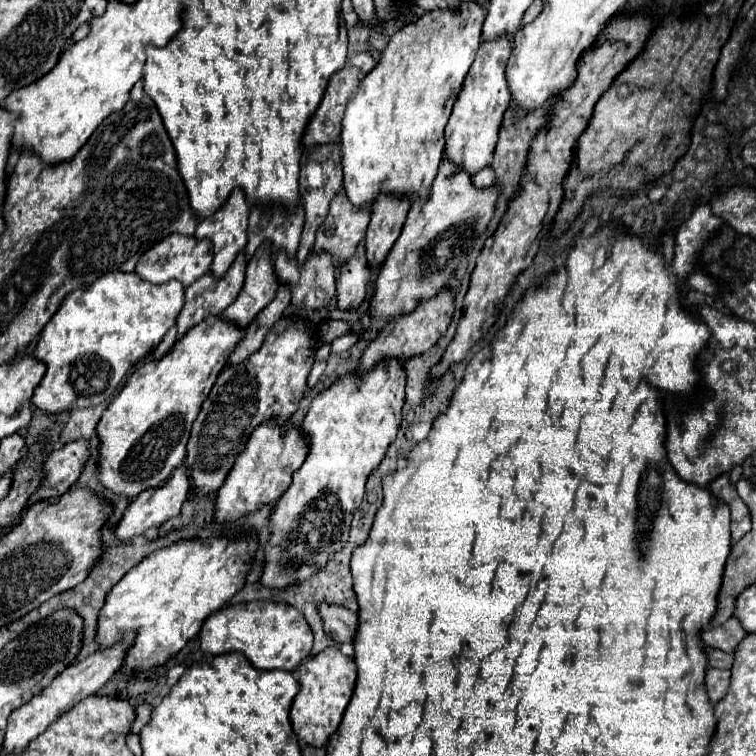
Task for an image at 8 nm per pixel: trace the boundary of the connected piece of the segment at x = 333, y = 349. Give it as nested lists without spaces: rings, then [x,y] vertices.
[[[350,333],[350,335],[342,335],[342,337],[336,337],[330,345],[330,355],[340,355],[344,351],[350,349],[350,343],[356,343],[358,341],[358,335],[356,333]]]

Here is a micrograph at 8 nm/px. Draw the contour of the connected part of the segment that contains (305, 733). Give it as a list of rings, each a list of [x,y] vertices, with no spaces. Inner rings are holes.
[[[326,647],[322,653],[306,659],[298,667],[300,691],[290,709],[290,721],[294,733],[308,745],[322,747],[328,737],[338,729],[344,709],[352,697],[356,683],[356,663],[352,657],[346,657],[338,647]]]

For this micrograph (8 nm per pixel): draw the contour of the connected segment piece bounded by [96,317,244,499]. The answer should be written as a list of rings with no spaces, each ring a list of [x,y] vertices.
[[[208,317],[178,339],[162,359],[144,363],[128,377],[96,429],[100,439],[98,479],[108,491],[134,499],[138,493],[162,485],[182,465],[200,405],[242,337],[244,329],[224,323],[220,317]]]

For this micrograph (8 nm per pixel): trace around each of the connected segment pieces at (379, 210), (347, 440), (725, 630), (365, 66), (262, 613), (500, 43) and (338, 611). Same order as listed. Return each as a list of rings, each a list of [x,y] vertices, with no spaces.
[[[378,197],[372,207],[370,225],[366,229],[366,255],[372,267],[380,267],[392,245],[400,237],[410,201],[398,197]]]
[[[386,361],[378,365],[374,371],[364,375],[346,375],[336,381],[330,389],[316,395],[312,399],[310,411],[306,413],[300,433],[308,439],[308,455],[304,465],[294,473],[292,485],[274,505],[270,515],[270,539],[264,547],[264,569],[260,575],[262,589],[286,589],[290,585],[298,585],[312,575],[316,575],[322,567],[318,563],[328,563],[348,541],[350,521],[354,509],[364,499],[364,485],[368,475],[382,463],[386,449],[396,439],[396,431],[400,425],[400,411],[404,403],[404,369],[398,367],[396,361]]]
[[[730,617],[724,625],[720,625],[716,629],[710,629],[710,631],[704,631],[702,633],[702,641],[708,647],[720,649],[724,653],[732,653],[734,647],[742,641],[744,635],[746,635],[746,631],[740,627],[738,619],[736,617]]]
[[[358,53],[358,55],[354,55],[354,59],[350,63],[356,65],[356,67],[360,67],[364,73],[370,73],[376,67],[378,61],[370,53]]]
[[[250,601],[226,605],[212,613],[200,629],[200,649],[210,655],[238,651],[246,655],[256,669],[292,671],[312,651],[312,631],[298,609],[284,603]]]
[[[500,37],[498,41],[484,41],[478,49],[476,61],[472,63],[462,93],[454,103],[450,121],[446,125],[446,151],[444,157],[454,165],[464,169],[468,175],[478,173],[480,169],[490,165],[490,157],[494,157],[494,145],[498,141],[498,129],[502,123],[502,115],[510,105],[510,91],[506,85],[504,67],[510,57],[510,39]]]
[[[324,603],[322,609],[322,621],[324,621],[324,631],[338,643],[352,643],[356,637],[358,629],[358,613],[346,609],[346,607],[336,607]]]

